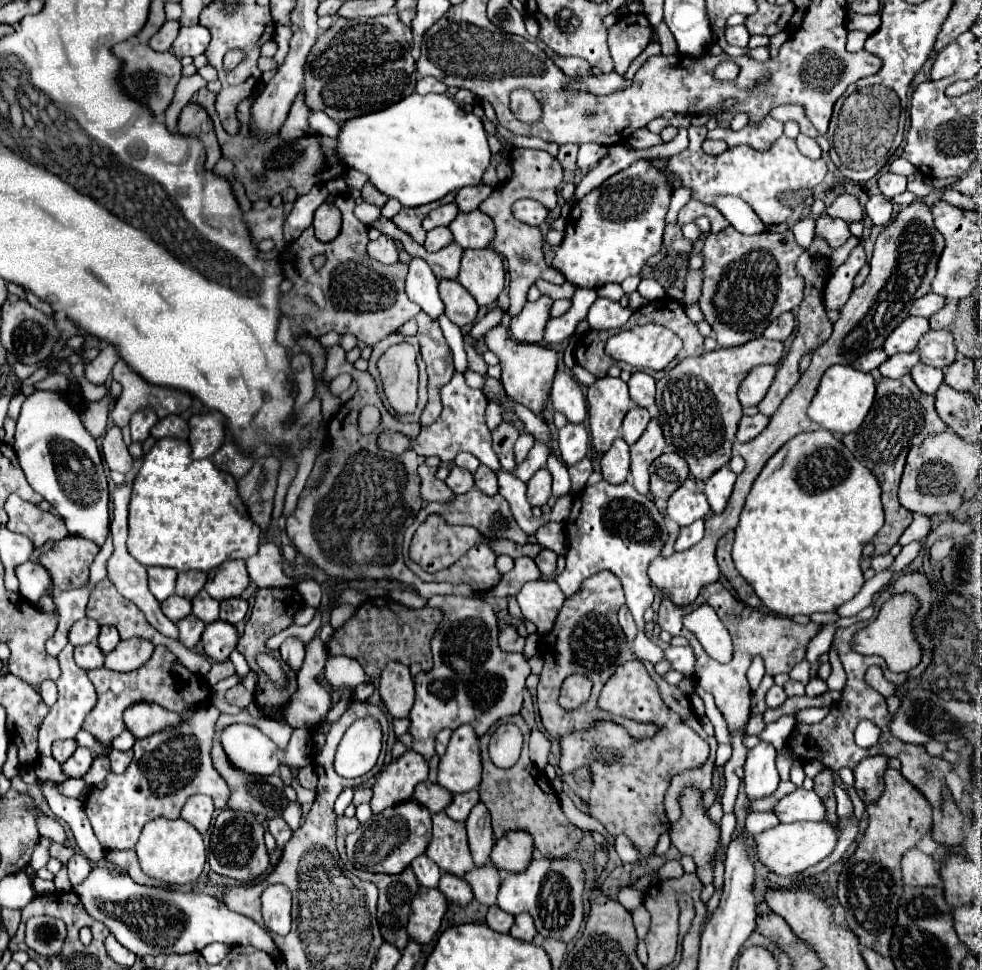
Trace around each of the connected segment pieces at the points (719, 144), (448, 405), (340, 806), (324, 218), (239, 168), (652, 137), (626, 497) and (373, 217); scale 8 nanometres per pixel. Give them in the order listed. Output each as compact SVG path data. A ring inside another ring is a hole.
M706 138L704 144L702 144L702 150L704 150L706 154L710 154L710 156L718 156L718 154L722 154L726 148L728 148L728 146L726 146L722 140L710 140L710 138Z
M456 372L454 378L440 390L440 394L442 394L444 410L434 424L422 426L418 438L412 442L412 448L416 450L416 454L424 456L424 458L438 456L442 462L452 462L456 458L456 454L470 452L484 466L488 466L492 470L500 470L500 462L492 450L492 434L484 422L486 398L484 398L482 390L468 388L464 382L464 376L460 372Z
M346 788L340 796L338 796L338 800L336 800L336 806L334 806L334 810L336 810L336 814L338 816L342 816L342 812L344 812L344 808L352 802L352 794L354 794L354 790L352 788Z
M324 202L322 206L318 206L318 210L314 212L314 230L316 230L316 238L320 242L330 242L334 240L338 234L340 234L340 224L342 224L342 218L340 218L340 210L330 204L330 202Z
M202 88L202 90L198 90L192 96L190 104L198 104L198 106L202 106L210 114L210 118L214 122L214 130L216 130L218 142L220 142L220 148L222 148L222 156L226 160L234 162L236 174L238 174L240 182L244 184L246 194L248 194L248 198L252 202L256 202L260 198L272 198L276 194L282 194L286 188L294 188L296 194L302 196L302 194L308 194L310 188L314 184L318 184L318 180L324 184L330 178L336 178L336 176L344 174L344 168L340 164L340 158L334 152L334 140L332 138L324 138L324 136L302 136L302 138L296 138L290 144L286 144L278 136L272 136L268 140L260 140L258 146L256 146L252 134L248 132L248 114L250 114L250 106L252 106L254 98L250 96L248 100L244 100L238 106L238 120L240 120L242 130L236 136L228 136L226 130L222 128L222 124L218 122L218 114L216 114L216 108L214 108L214 100L216 100L216 94L210 92L210 90L206 90L206 88ZM258 172L262 172L262 174L268 176L268 182L262 188L260 186L252 186L252 176L258 174Z
M644 128L644 130L636 132L634 136L630 136L626 144L632 146L632 148L648 148L648 146L654 146L654 144L662 144L662 140L660 140L658 134L652 134L648 128Z
M600 480L596 484L588 484L572 502L570 516L566 520L566 534L568 534L568 556L566 556L566 568L556 578L558 586L566 596L572 596L580 582L600 570L612 570L626 594L626 604L630 606L630 612L636 622L638 633L633 641L632 651L639 660L650 662L664 660L664 652L657 645L653 645L645 633L644 613L652 600L655 591L650 586L650 578L646 574L648 564L660 556L660 546L668 538L668 532L664 530L664 516L656 510L654 502L648 496L642 496L634 490L632 484L608 484L606 480Z
M360 202L360 204L356 206L356 218L358 218L364 226L370 228L370 226L380 218L380 208L370 206L370 204L366 204L366 202Z

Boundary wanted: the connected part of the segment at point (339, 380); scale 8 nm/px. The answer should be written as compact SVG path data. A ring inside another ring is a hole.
M340 374L340 376L336 376L336 378L330 382L330 392L332 392L334 396L340 396L350 384L352 384L350 374Z

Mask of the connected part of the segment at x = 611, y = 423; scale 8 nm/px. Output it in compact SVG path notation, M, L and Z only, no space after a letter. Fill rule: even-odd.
M598 378L586 394L588 422L592 444L598 452L606 452L620 436L620 426L632 406L628 386L620 378Z

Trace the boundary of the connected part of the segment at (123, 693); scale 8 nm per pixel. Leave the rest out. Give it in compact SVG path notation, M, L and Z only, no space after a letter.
M156 646L152 658L138 670L132 670L132 672L114 672L114 670L106 670L104 666L102 668L96 668L96 670L90 670L88 672L88 678L92 680L96 692L98 692L98 704L96 708L90 712L90 716L86 716L82 728L86 732L90 732L96 742L100 742L100 746L104 748L102 754L96 754L94 752L94 758L102 758L102 756L108 756L110 750L112 750L112 740L126 728L124 726L124 720L122 720L122 712L134 704L134 702L156 702L160 704L162 708L166 710L172 710L172 712L184 712L186 708L192 710L192 708L198 708L198 706L204 706L210 698L210 688L206 686L206 682L198 684L196 680L196 688L200 688L200 700L194 696L194 692L190 692L188 688L184 688L176 674L174 674L174 666L178 666L178 658L166 648L166 646Z

